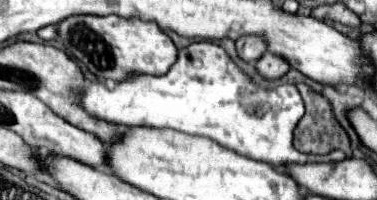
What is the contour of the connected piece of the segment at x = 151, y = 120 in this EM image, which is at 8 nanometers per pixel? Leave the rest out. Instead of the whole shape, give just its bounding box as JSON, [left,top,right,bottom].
[81,41,345,167]

